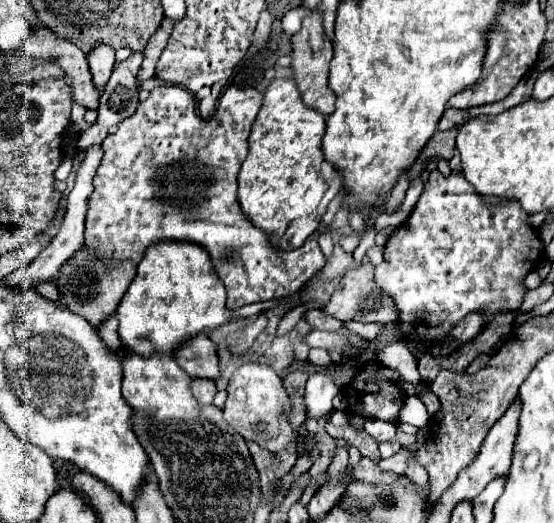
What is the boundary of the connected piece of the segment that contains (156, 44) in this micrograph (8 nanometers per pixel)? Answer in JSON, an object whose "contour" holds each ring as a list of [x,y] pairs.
{"contour":[[[164,19],[160,29],[150,37],[150,41],[148,41],[148,45],[144,49],[144,61],[142,61],[142,67],[140,67],[138,75],[136,75],[136,87],[138,87],[140,101],[147,99],[150,94],[142,89],[142,83],[146,79],[150,79],[150,77],[154,77],[154,67],[156,67],[156,63],[160,59],[162,49],[166,47],[166,41],[168,41],[168,37],[172,33],[172,27],[174,27],[174,23],[170,19]]]}

